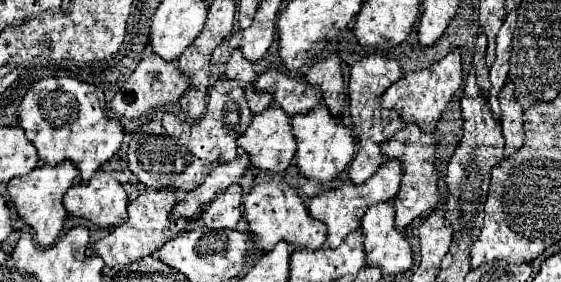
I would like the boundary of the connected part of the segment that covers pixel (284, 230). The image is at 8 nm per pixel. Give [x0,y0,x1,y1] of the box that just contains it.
[245,181,327,253]

